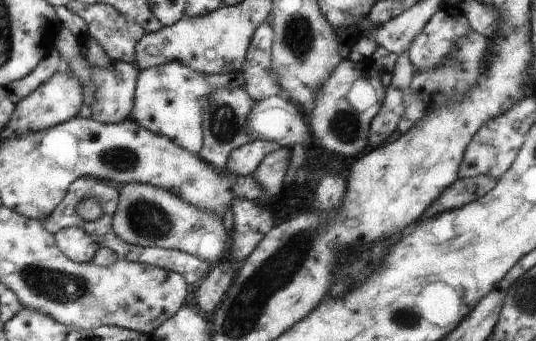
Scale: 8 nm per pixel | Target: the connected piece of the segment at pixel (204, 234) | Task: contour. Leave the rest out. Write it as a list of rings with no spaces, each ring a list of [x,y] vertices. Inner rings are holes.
[[[128,183],[119,187],[116,210],[112,217],[112,228],[117,237],[136,246],[157,246],[168,250],[179,250],[215,266],[227,257],[230,249],[230,235],[223,226],[222,218],[213,212],[185,203],[173,192],[149,184]]]

